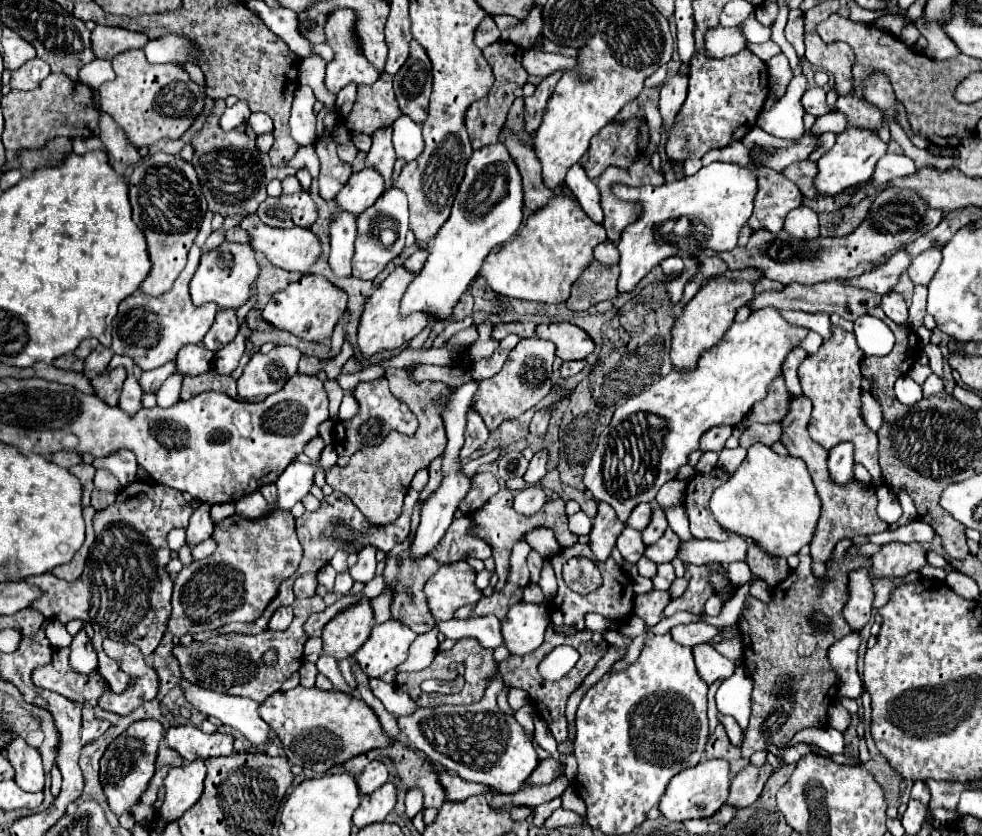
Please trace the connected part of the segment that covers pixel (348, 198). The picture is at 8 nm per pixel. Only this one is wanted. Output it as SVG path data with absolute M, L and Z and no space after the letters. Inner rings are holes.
M362 169L360 173L354 173L334 199L336 211L332 213L332 219L336 219L336 215L342 211L360 215L362 211L372 207L372 203L376 203L382 191L384 191L384 181L376 171Z

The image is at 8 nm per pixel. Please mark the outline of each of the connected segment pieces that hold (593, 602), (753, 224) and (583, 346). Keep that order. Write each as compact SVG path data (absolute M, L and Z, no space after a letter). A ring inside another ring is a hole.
M610 557L606 563L598 563L602 573L602 587L588 595L578 595L564 587L564 581L558 579L558 595L564 595L560 607L564 609L590 609L600 613L606 619L622 619L632 613L634 593L630 577L624 571L618 571L618 565Z
M762 167L758 173L760 185L754 199L754 213L748 219L748 225L752 231L766 229L770 233L778 233L788 211L802 205L802 193L778 171Z
M544 323L536 327L536 337L550 339L556 345L556 357L562 361L586 359L594 351L594 341L576 325Z

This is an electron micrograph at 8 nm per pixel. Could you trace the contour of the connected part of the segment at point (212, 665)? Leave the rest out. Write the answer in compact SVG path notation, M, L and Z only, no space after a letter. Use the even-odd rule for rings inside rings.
M314 595L310 599L296 599L294 601L294 621L286 631L264 631L258 635L242 635L242 633L228 633L220 637L212 637L206 641L192 641L192 645L182 647L174 645L172 655L180 663L180 673L186 681L196 683L198 687L218 691L224 695L234 697L250 697L258 703L262 703L268 695L276 693L280 685L302 665L302 651L306 643L306 633L302 625L312 613L324 611L322 597ZM266 651L276 651L276 663L268 665L264 663L262 655Z

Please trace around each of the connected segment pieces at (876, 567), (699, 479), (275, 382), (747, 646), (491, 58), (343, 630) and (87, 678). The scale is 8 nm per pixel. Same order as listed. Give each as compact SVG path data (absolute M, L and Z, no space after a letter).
M888 543L872 555L872 571L880 577L904 577L926 565L926 551L920 543Z
M712 469L708 475L694 475L686 487L684 507L690 517L690 533L696 539L712 539L724 541L728 535L716 523L708 503L716 487L728 481L728 473L722 469Z
M274 347L270 353L254 353L238 379L238 395L252 399L256 395L272 395L298 371L302 353L298 347Z
M850 539L836 545L834 561L830 563L832 575L824 585L816 583L810 567L810 551L804 547L798 553L798 569L772 589L772 601L762 603L746 595L744 609L738 617L738 629L744 643L744 667L754 679L754 689L750 725L742 741L744 757L756 751L772 751L776 743L788 743L800 729L810 725L820 729L826 727L826 711L834 703L834 693L838 693L840 683L838 673L830 665L828 649L850 633L842 617L842 609L848 601L848 575L858 567L870 571L870 555L848 557L850 547L854 547Z
M496 41L492 45L488 45L488 49L484 49L486 61L490 63L492 73L494 73L494 85L484 99L478 99L478 103L468 107L468 111L466 111L464 125L466 125L470 143L474 149L480 149L490 143L498 143L500 129L506 123L506 113L514 101L514 89L524 87L524 83L528 81L528 73L522 67L522 53L524 51L520 47L516 47L512 43L502 43L502 41Z
M362 599L354 607L338 613L322 631L322 653L336 661L348 659L370 637L374 627L372 607L368 599Z
M70 647L54 649L52 663L36 667L36 671L32 671L32 681L42 689L56 691L80 705L88 703L94 709L100 695L108 689L108 681L98 673L98 669L86 675L74 671L68 663L68 657Z

